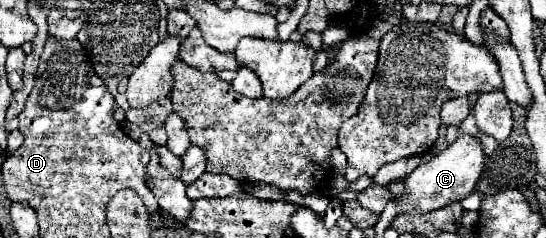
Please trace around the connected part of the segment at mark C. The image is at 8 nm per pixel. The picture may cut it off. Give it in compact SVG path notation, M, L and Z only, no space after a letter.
M459 134L457 140L449 144L441 154L433 156L429 162L423 162L405 178L407 196L399 200L401 214L403 212L423 214L423 212L437 210L441 206L467 198L471 192L475 192L475 184L481 176L483 162L485 162L485 152L483 152L483 142L479 140L479 136Z

